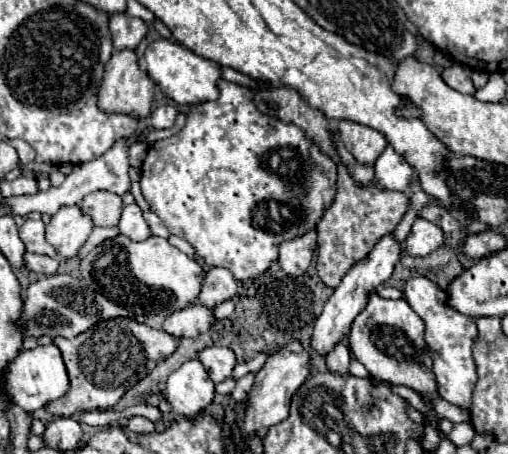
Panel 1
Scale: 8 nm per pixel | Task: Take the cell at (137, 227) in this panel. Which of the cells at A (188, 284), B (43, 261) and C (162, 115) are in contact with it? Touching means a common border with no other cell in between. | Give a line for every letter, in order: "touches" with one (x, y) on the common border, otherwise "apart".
A: touches (134, 239)
B: apart
C: apart

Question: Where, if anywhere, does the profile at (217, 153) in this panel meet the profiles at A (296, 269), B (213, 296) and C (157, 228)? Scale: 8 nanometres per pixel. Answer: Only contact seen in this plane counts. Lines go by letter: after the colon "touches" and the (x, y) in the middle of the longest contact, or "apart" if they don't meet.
A: touches (289, 240)
B: touches (225, 268)
C: touches (162, 221)

